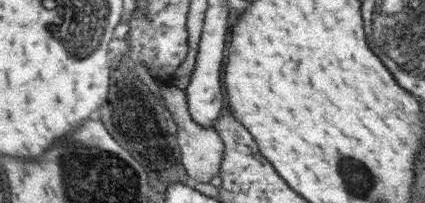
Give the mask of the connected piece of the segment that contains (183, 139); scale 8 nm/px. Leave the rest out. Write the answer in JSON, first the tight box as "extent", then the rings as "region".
{"extent":[152,73,225,183],"region":[[[157,73],[157,75],[152,75],[152,77],[154,77],[156,83],[161,87],[162,97],[164,97],[167,108],[172,113],[178,128],[176,136],[180,148],[180,162],[184,165],[184,169],[186,169],[191,182],[210,183],[213,177],[219,175],[219,167],[223,160],[225,143],[212,126],[200,127],[191,118],[187,106],[185,90],[173,84],[170,75]]]}

